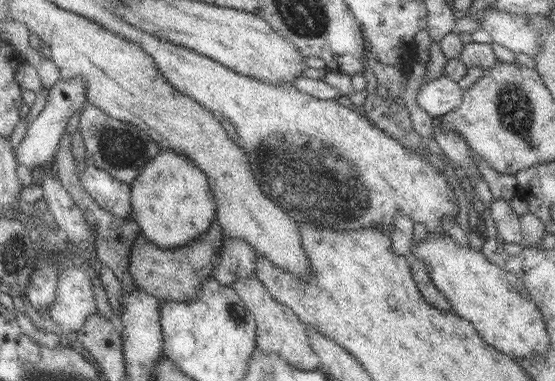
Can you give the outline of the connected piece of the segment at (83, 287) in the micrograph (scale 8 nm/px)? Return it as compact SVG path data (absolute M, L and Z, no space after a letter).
M85 265L70 266L58 275L54 302L48 309L49 316L63 326L65 332L82 328L87 316L97 311L92 279Z

